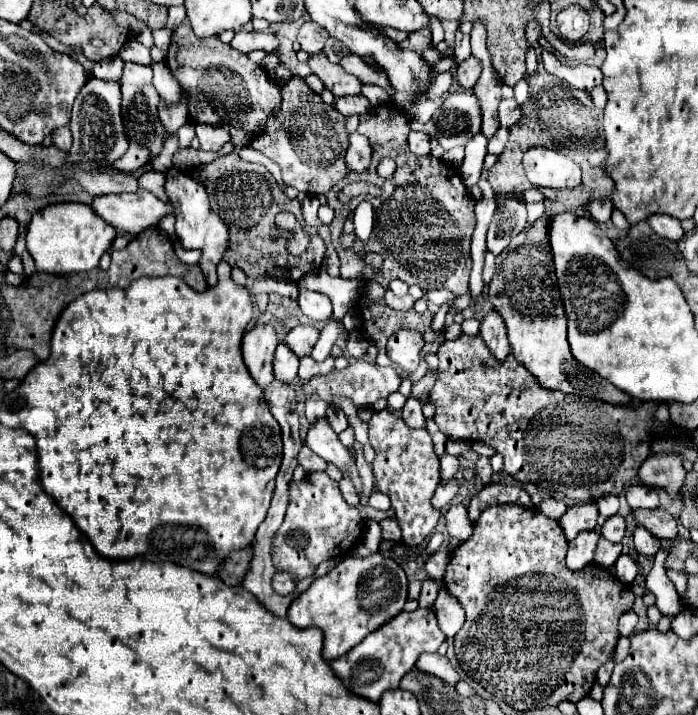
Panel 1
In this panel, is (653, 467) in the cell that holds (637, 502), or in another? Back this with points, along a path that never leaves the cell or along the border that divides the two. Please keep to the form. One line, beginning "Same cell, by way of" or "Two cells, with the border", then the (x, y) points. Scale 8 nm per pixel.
Two cells, with the border (641, 483), (644, 483), (646, 484), (646, 486), (651, 486), (652, 488), (658, 490)

